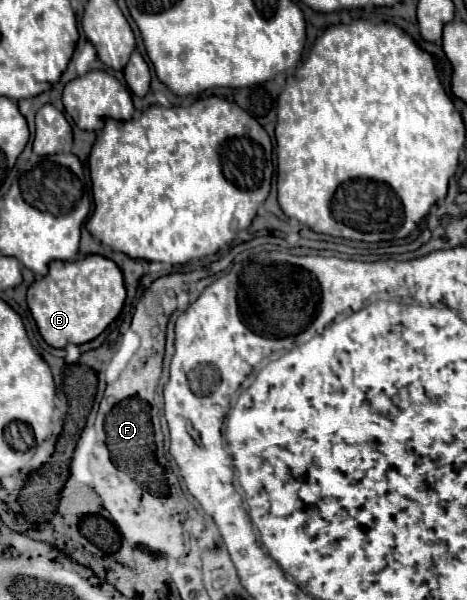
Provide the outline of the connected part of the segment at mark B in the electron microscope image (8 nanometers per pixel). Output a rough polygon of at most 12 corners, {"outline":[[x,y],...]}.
{"outline":[[103,255],[53,261],[27,305],[47,345],[87,343],[121,313]]}

